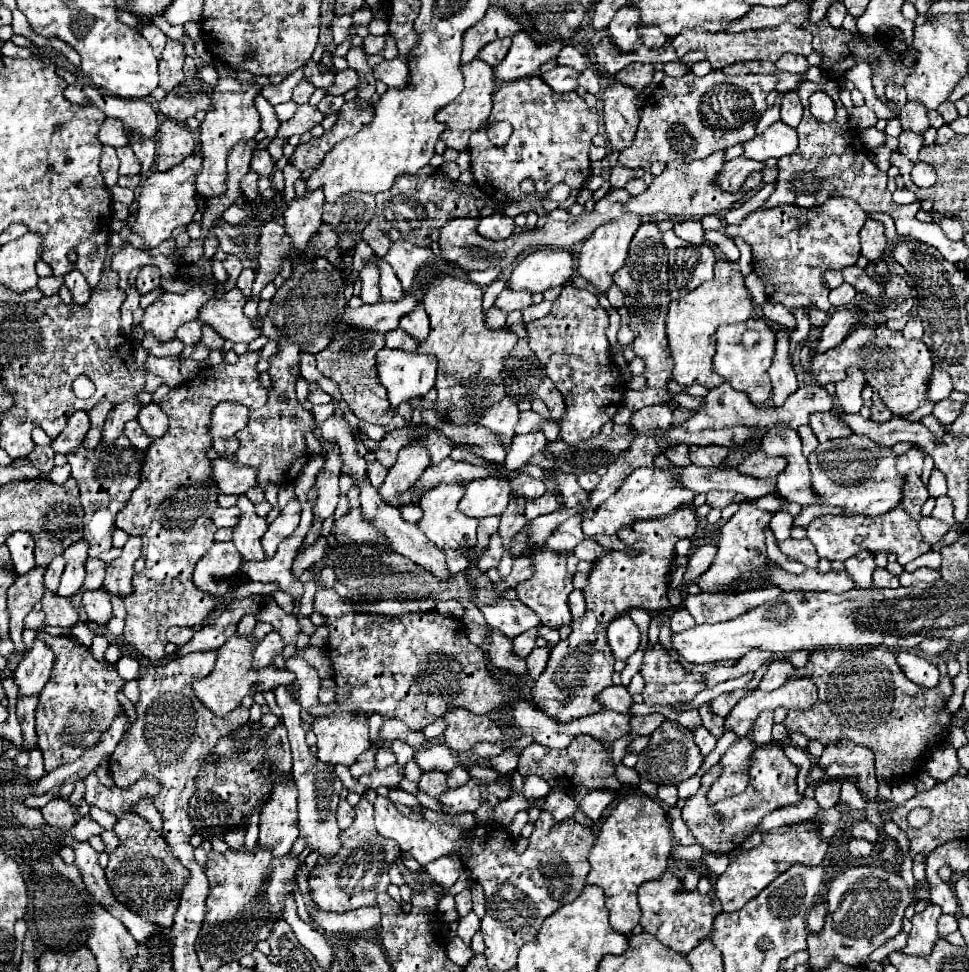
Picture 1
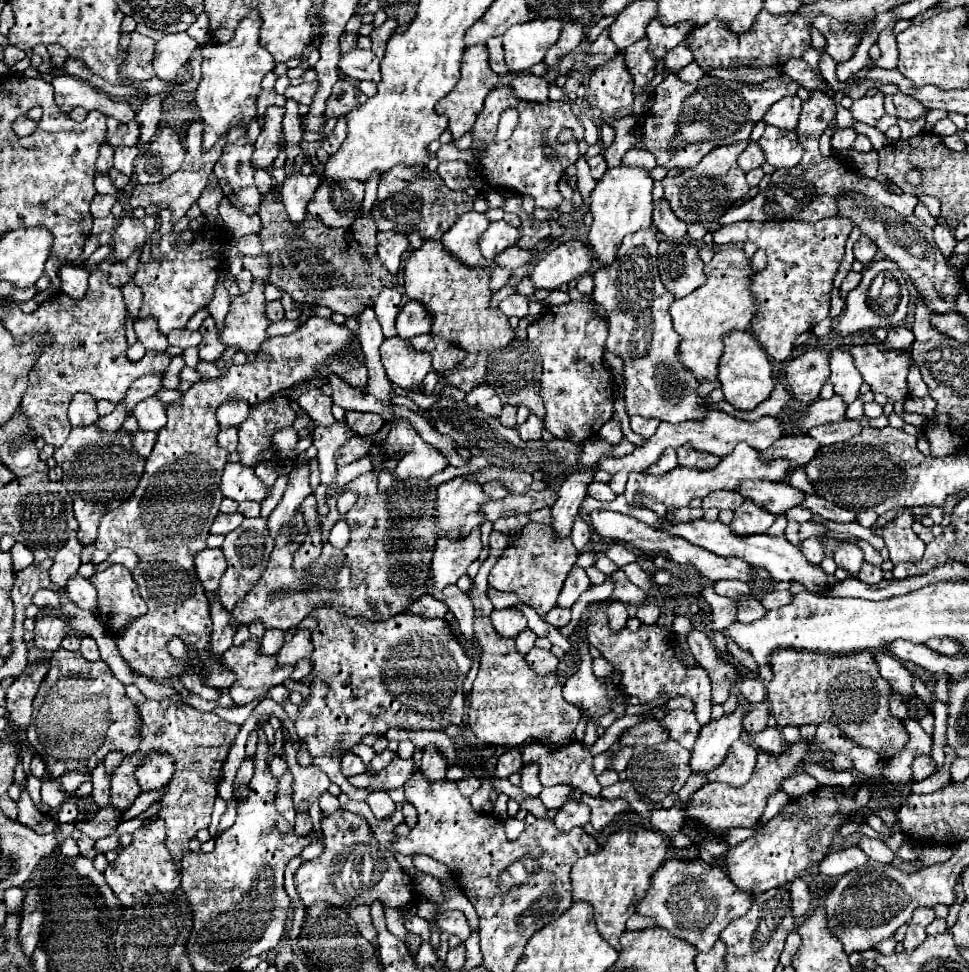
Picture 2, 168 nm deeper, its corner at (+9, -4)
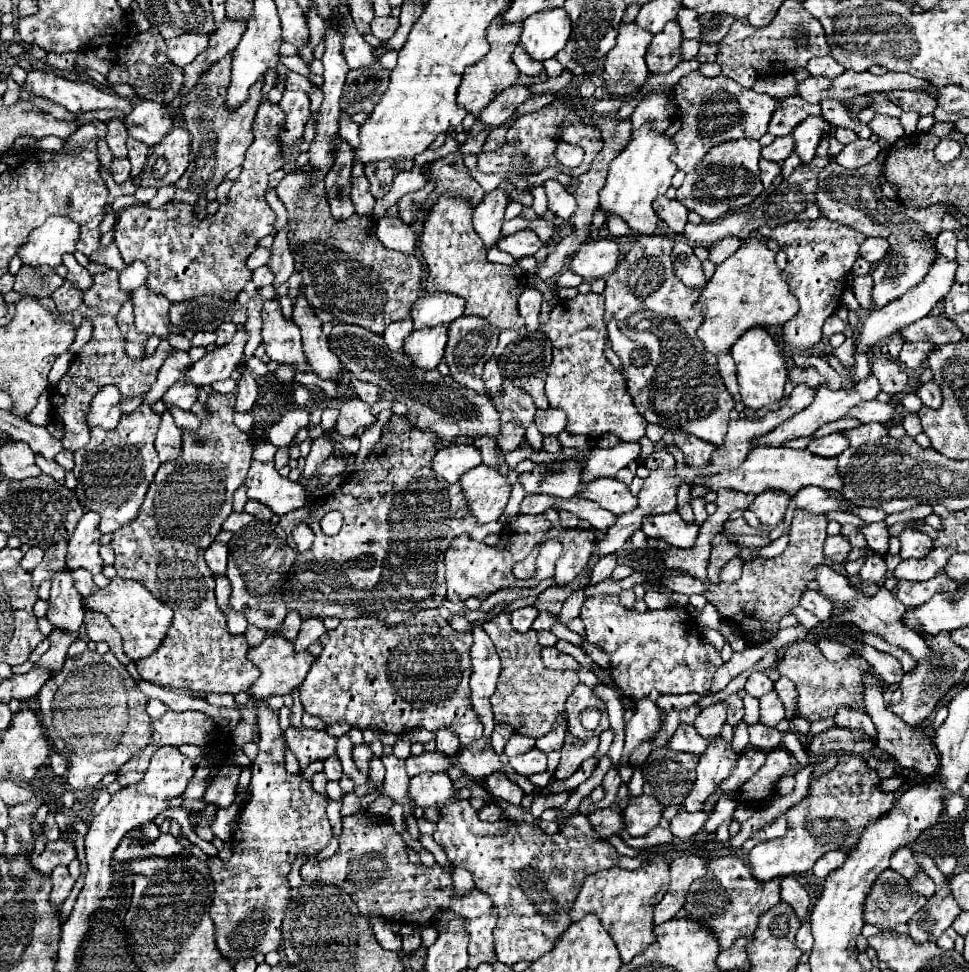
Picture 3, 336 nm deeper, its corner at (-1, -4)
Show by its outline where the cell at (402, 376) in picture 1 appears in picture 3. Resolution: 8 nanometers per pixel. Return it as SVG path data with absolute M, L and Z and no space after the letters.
M430 327L430 329L418 329L412 331L404 339L404 355L414 361L418 369L432 371L438 367L438 363L444 357L446 347L446 327Z

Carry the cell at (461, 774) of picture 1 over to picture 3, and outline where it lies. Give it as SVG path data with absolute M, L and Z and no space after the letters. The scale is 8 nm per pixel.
M496 771L492 773L490 777L486 777L486 791L494 797L500 797L500 799L506 799L508 803L512 805L520 805L520 799L524 795L524 791L512 783L504 773Z

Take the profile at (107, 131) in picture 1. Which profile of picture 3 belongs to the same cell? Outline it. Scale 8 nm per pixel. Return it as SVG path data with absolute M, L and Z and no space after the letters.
M140 101L126 117L124 125L128 137L146 145L156 145L172 129L172 121L174 117L166 117L166 109L162 109L162 103Z

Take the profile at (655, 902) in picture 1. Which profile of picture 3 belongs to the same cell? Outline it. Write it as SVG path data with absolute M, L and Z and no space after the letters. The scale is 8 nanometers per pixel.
M718 857L706 863L706 875L694 879L686 895L684 911L686 919L706 925L716 937L720 949L728 949L734 939L748 937L756 929L756 921L762 911L774 907L780 901L780 879L774 881L754 881L748 865L740 857Z

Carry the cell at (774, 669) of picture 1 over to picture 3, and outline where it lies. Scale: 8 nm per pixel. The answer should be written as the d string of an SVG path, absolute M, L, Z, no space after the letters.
M756 671L756 673L752 673L752 675L748 677L744 689L746 689L746 693L752 695L752 697L762 697L762 695L766 695L766 693L770 693L770 691L774 689L774 681L772 681L768 675Z

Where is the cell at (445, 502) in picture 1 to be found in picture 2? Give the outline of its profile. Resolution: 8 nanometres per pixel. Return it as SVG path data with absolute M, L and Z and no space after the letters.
M456 477L438 487L436 499L436 523L440 529L460 529L462 535L468 535L474 527L484 523L484 513L480 507L490 501L482 491L478 481L468 481L466 477Z

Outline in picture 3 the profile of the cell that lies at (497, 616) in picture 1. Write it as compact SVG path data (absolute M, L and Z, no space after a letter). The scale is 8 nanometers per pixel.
M522 607L522 609L516 609L516 611L510 615L512 627L514 627L518 633L530 631L536 617L538 617L538 609L534 609L534 607Z

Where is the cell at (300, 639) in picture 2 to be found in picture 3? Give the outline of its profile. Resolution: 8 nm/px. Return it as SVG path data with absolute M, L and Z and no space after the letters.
M310 619L310 621L302 621L302 627L300 627L300 633L294 641L294 651L300 653L300 651L306 651L312 643L316 643L320 639L320 635L324 633L324 625L322 625L322 619Z

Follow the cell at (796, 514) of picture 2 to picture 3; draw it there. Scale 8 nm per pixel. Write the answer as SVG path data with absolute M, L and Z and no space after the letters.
M832 511L832 513L826 513L826 519L828 521L832 521L832 519L836 519L838 523L852 523L852 525L866 525L864 521L860 521L860 517L856 517L856 515L852 515L852 513L846 513L846 511Z

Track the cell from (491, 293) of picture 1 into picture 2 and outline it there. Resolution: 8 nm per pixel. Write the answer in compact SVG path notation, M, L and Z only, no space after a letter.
M494 267L494 271L492 271L492 281L490 281L490 287L492 287L492 291L498 291L506 281L508 281L508 277L510 277L510 273L508 273L508 269L500 269L500 267Z

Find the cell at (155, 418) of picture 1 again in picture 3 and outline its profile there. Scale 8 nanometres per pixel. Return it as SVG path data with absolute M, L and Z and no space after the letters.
M174 383L162 397L166 409L172 409L172 407L178 407L178 409L190 409L192 403L196 401L196 389L194 385L178 385Z

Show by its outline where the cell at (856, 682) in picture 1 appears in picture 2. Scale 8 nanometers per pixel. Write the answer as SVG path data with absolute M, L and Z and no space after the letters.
M780 649L772 653L770 669L774 673L774 679L766 689L778 727L802 727L810 723L820 725L824 721L830 721L858 745L876 751L884 759L898 755L906 747L908 733L902 721L894 719L888 711L892 689L888 681L880 677L872 653L824 655Z

